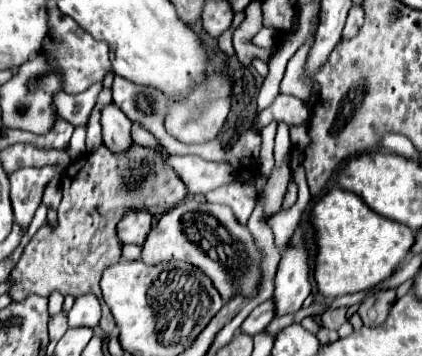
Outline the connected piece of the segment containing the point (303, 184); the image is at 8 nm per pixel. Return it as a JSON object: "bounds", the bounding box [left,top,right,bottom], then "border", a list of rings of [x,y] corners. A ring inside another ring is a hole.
{"bounds":[269,149,311,251],"border":[[[298,149],[293,151],[291,169],[293,172],[293,180],[298,186],[298,198],[291,209],[283,209],[277,215],[273,215],[273,219],[269,219],[269,227],[275,235],[275,245],[277,249],[285,251],[289,247],[289,239],[293,239],[293,233],[300,224],[301,216],[311,201],[311,194],[307,185],[305,171],[302,166],[304,155]]]}

